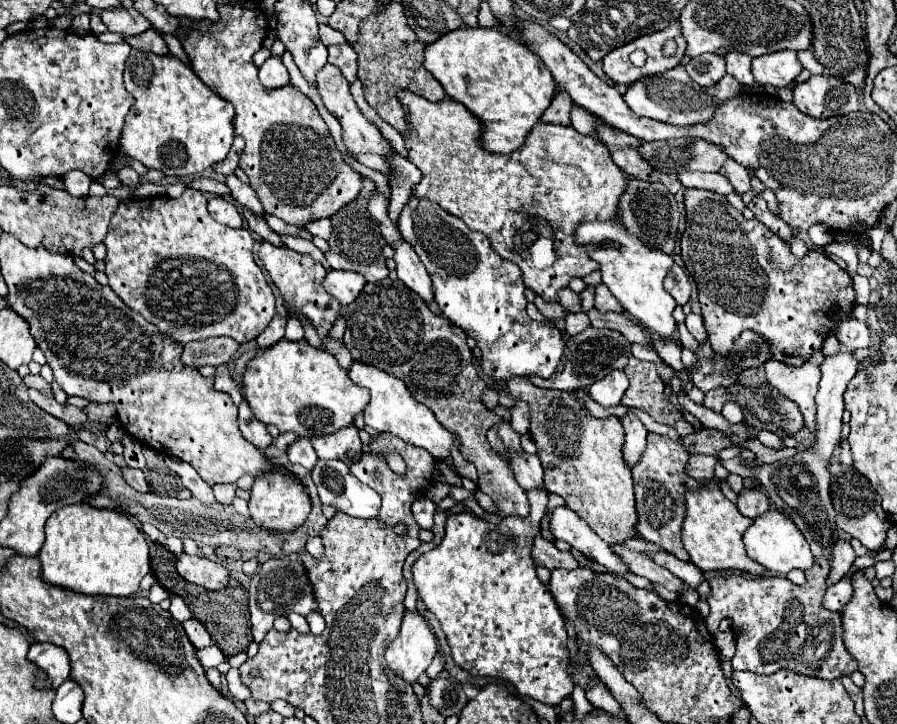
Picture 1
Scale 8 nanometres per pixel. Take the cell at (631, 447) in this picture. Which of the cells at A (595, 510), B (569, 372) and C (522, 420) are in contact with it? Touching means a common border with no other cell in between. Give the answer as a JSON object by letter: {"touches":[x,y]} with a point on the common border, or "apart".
{"A":{"touches":[622,445]},"B":"apart","C":"apart"}

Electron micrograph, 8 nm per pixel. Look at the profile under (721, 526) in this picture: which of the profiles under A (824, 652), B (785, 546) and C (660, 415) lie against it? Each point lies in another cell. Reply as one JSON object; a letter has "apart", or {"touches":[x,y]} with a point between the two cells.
{"A":{"touches":[753,575]},"B":{"touches":[746,550]},"C":"apart"}

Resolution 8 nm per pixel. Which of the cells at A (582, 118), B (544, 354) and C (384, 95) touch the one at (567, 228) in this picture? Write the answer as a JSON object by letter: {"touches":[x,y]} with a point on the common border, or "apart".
{"A":{"touches":[581,132]},"B":{"touches":[476,231]},"C":{"touches":[404,106]}}

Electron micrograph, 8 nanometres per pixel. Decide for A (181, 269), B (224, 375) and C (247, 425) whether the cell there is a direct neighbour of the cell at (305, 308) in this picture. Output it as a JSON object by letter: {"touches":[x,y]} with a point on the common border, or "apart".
{"A":{"touches":[263,269]},"B":"apart","C":"apart"}

